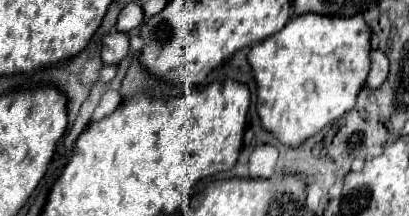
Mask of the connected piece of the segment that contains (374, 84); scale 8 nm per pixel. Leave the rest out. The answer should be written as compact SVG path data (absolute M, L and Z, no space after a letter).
M371 50L369 60L371 60L371 68L369 68L369 74L367 74L365 84L369 88L379 88L387 80L389 60L387 60L387 56L381 50Z

